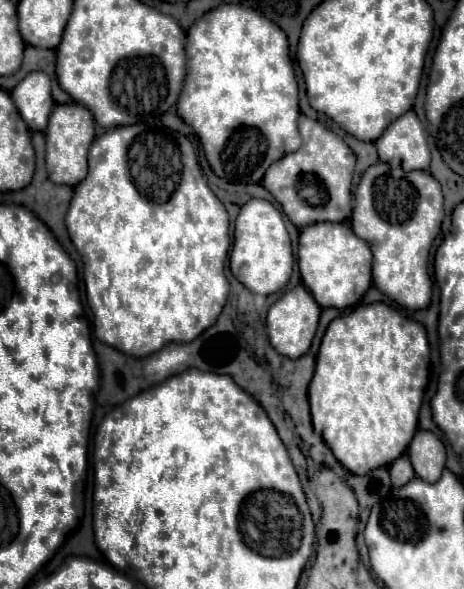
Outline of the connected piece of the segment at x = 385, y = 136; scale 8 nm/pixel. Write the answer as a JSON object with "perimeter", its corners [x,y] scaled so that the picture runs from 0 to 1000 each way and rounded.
{"perimeter":[[[875,188],[828,219],[810,236],[819,273],[862,284],[871,290],[909,287],[927,280],[927,253],[914,233],[914,216],[892,188]]]}

